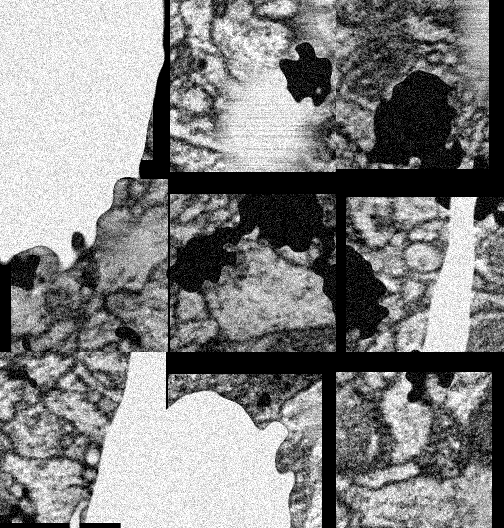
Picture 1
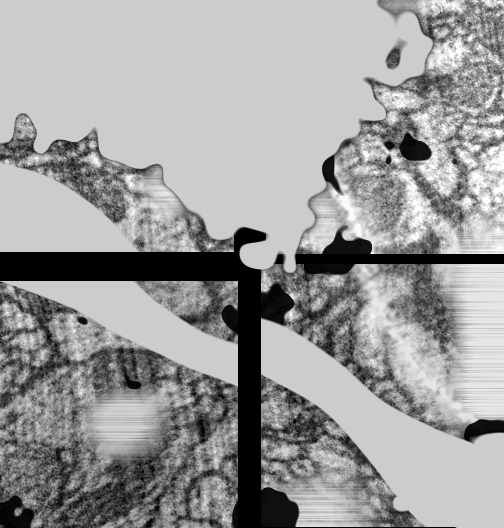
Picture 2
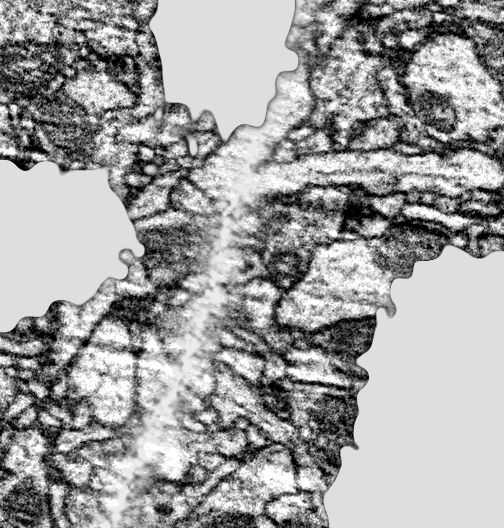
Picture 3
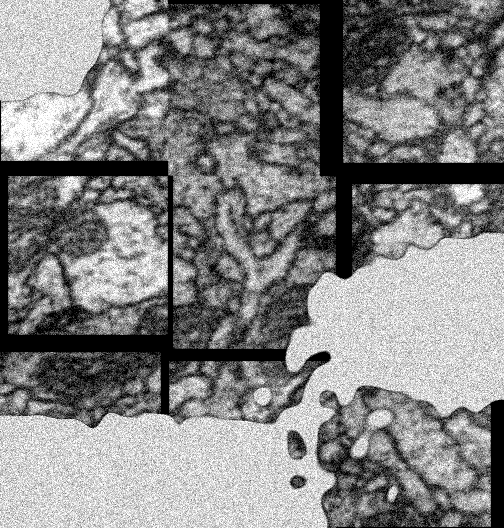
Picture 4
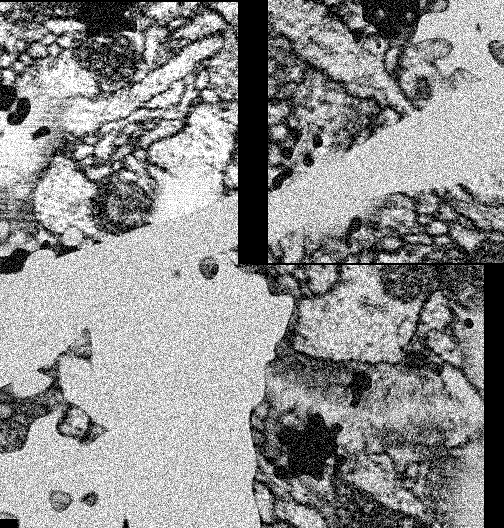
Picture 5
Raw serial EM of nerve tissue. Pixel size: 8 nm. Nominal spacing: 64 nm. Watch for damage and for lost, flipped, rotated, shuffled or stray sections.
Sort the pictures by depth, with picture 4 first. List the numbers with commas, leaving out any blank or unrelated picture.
4, 5, 1, 2, 3

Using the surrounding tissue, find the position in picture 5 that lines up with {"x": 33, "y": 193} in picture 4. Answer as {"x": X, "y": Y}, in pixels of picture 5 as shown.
{"x": 494, "y": 237}

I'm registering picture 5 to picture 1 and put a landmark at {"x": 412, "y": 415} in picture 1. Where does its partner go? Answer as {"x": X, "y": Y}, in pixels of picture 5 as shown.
{"x": 57, "y": 188}

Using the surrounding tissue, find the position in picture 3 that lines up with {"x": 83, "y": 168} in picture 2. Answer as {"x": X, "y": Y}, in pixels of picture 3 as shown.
{"x": 425, "y": 221}

